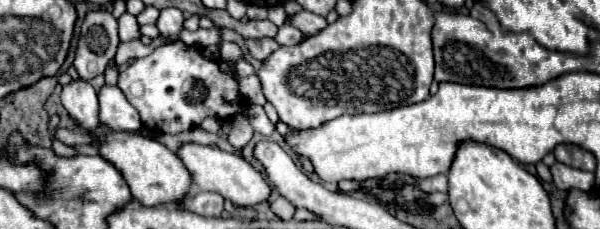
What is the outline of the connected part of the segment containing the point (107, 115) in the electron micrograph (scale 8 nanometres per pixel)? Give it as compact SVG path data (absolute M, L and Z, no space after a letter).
M103 86L99 92L101 124L115 132L139 132L143 128L139 112L127 102L117 86Z

